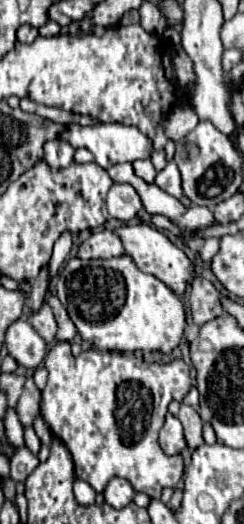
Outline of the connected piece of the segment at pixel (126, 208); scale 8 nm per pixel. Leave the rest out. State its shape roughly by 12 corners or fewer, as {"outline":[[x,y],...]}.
{"outline":[[114,183],[106,203],[114,219],[130,221],[142,209],[132,185]]}

